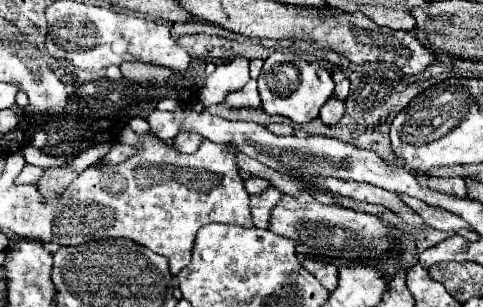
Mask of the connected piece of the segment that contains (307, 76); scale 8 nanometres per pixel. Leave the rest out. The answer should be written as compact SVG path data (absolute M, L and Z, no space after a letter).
M275 51L263 65L259 75L261 107L267 115L281 115L297 125L305 125L319 115L319 109L333 95L333 79L327 69L317 63L309 63L293 53Z

